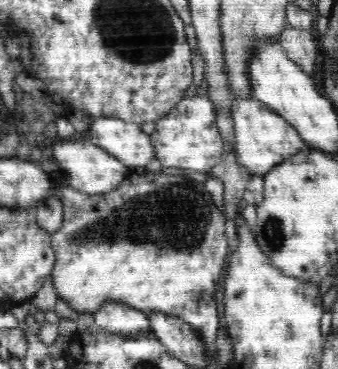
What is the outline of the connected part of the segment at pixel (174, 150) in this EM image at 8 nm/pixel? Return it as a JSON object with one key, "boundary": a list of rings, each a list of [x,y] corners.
{"boundary":[[[208,96],[184,98],[178,102],[164,118],[156,122],[156,130],[150,134],[156,159],[162,167],[190,169],[198,173],[206,173],[220,162],[224,147],[224,139],[216,127],[216,111]]]}

